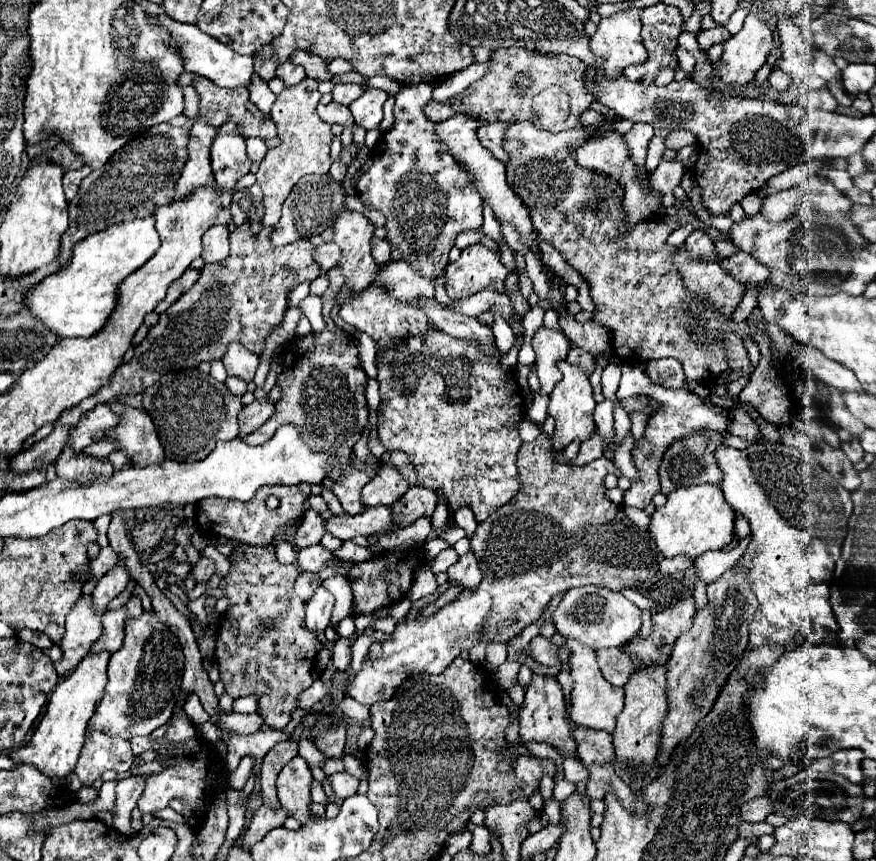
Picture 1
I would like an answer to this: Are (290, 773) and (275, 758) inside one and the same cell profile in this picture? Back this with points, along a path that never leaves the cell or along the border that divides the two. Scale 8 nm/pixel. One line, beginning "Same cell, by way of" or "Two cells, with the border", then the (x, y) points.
Two cells, with the border (283, 807), (276, 797), (276, 779), (280, 769), (299, 754)

